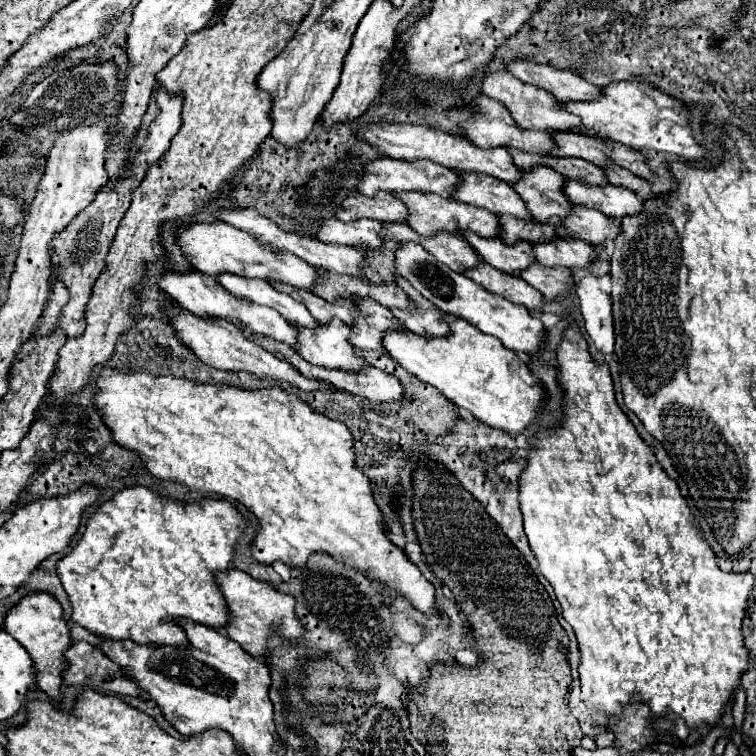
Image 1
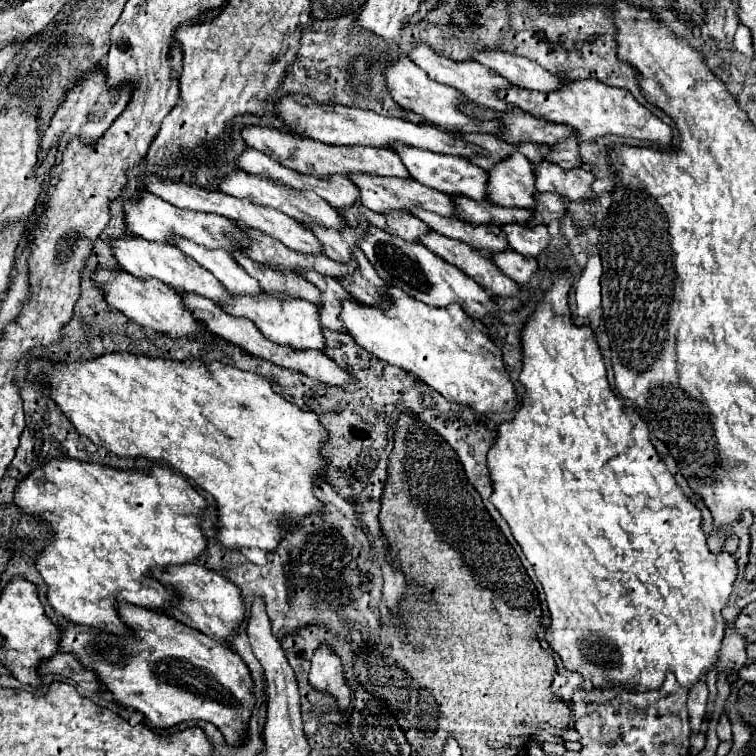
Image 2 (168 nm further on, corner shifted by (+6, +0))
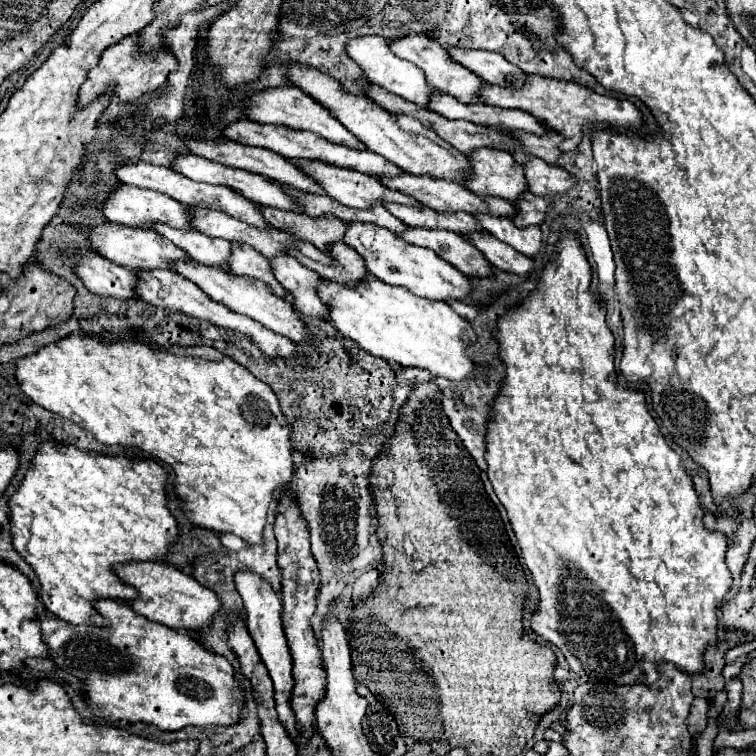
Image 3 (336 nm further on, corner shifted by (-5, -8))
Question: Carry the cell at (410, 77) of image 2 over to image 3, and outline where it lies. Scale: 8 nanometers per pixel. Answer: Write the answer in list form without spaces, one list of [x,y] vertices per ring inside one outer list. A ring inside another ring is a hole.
[[[362,36],[362,38],[356,38],[356,40],[350,40],[346,44],[346,52],[350,54],[352,60],[356,60],[356,64],[364,70],[364,74],[368,76],[368,80],[396,96],[402,96],[404,100],[410,100],[422,108],[428,108],[428,102],[430,98],[434,96],[434,88],[428,84],[424,72],[414,66],[412,62],[406,62],[402,58],[398,58],[396,54],[390,52],[390,46],[386,44],[384,38],[380,36]]]

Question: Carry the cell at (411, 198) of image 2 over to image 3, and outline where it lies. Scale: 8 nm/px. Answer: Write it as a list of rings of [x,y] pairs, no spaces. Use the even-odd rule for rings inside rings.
[[[300,164],[300,168],[304,168],[304,172],[312,172],[312,176],[324,184],[324,190],[330,198],[352,208],[372,208],[386,202],[422,208],[422,204],[410,194],[392,190],[378,178],[364,176],[362,172],[352,172],[348,168],[328,168],[328,164]]]

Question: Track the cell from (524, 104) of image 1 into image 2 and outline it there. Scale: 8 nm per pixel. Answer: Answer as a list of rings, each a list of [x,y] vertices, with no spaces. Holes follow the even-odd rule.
[[[415,42],[415,46],[409,50],[407,56],[409,56],[417,66],[421,66],[421,68],[427,72],[427,76],[429,76],[431,80],[441,82],[441,84],[447,84],[447,86],[451,86],[451,88],[457,88],[467,100],[471,100],[471,102],[475,102],[475,104],[481,104],[481,106],[485,106],[485,108],[493,108],[493,110],[507,110],[507,108],[511,108],[507,102],[499,100],[497,94],[495,94],[499,88],[507,88],[507,86],[511,86],[511,84],[509,84],[507,80],[503,80],[499,74],[495,74],[493,70],[481,66],[479,62],[473,62],[473,60],[467,60],[467,62],[451,60],[451,58],[447,58],[447,56],[441,56],[441,54],[433,52],[431,46],[427,46],[427,44],[423,44],[423,42]]]

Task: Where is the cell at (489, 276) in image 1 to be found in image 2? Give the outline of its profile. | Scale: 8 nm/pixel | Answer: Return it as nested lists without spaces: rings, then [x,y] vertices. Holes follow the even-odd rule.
[[[433,230],[425,232],[425,236],[421,236],[419,242],[425,244],[439,258],[443,258],[449,264],[457,266],[461,272],[471,276],[477,284],[491,290],[493,294],[497,294],[497,296],[515,296],[519,292],[519,286],[513,280],[509,280],[491,262],[491,258],[487,258],[485,254],[481,254],[479,250],[475,250],[469,244],[465,244],[461,240],[447,238],[447,236],[443,236],[439,232],[433,232]]]

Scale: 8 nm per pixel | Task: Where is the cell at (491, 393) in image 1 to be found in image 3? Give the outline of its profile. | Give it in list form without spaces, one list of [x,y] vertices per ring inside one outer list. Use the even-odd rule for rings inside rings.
[[[372,274],[356,288],[324,280],[320,284],[320,298],[324,298],[330,306],[330,322],[338,328],[338,332],[354,340],[372,356],[406,368],[424,368],[432,376],[442,376],[450,382],[460,382],[468,376],[488,372],[488,366],[478,366],[466,354],[466,350],[476,342],[476,332],[470,322],[456,314],[446,302],[430,302],[420,296],[412,296],[406,288],[384,284]]]

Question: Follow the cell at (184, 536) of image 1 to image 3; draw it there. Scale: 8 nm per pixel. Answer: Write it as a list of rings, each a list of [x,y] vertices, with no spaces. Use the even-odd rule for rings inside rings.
[[[54,442],[42,444],[8,506],[14,548],[38,574],[42,584],[40,598],[48,612],[68,624],[108,628],[110,622],[94,608],[96,600],[112,598],[130,602],[138,598],[138,590],[122,582],[112,566],[128,562],[162,562],[176,538],[180,538],[176,518],[166,508],[166,482],[168,472],[154,460],[80,452],[74,446],[58,446]]]

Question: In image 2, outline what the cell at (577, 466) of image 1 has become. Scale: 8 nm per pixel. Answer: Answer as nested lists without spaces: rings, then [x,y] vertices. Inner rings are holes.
[[[569,270],[553,272],[553,284],[545,292],[543,300],[537,302],[535,312],[525,320],[521,330],[521,354],[523,368],[519,374],[519,382],[525,386],[523,402],[513,420],[507,420],[497,430],[497,440],[487,452],[487,468],[493,484],[493,506],[501,512],[505,522],[509,524],[517,544],[521,546],[525,558],[533,564],[537,580],[543,586],[545,600],[551,614],[551,624],[545,630],[545,640],[551,648],[561,656],[567,670],[581,674],[597,688],[609,688],[621,684],[623,688],[633,690],[657,690],[665,672],[673,672],[677,682],[685,688],[691,688],[699,682],[701,674],[707,674],[711,666],[719,660],[719,648],[725,632],[725,618],[721,616],[721,608],[727,604],[727,598],[733,590],[733,582],[737,578],[737,564],[727,552],[713,554],[707,548],[705,532],[701,530],[701,512],[693,500],[689,500],[683,490],[677,486],[675,478],[657,456],[655,446],[649,440],[649,428],[643,418],[627,408],[621,398],[617,398],[607,382],[605,362],[601,350],[597,346],[595,334],[589,326],[575,326],[569,312],[569,290],[573,284],[573,274]]]

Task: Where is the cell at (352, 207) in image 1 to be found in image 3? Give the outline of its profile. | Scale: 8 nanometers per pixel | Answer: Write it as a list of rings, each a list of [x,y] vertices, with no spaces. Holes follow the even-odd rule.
[[[232,140],[228,142],[218,142],[218,144],[212,144],[212,142],[192,142],[190,144],[190,150],[196,154],[196,156],[204,156],[208,160],[216,160],[224,166],[230,166],[230,168],[240,168],[240,170],[248,170],[248,172],[256,172],[256,174],[262,174],[262,176],[268,176],[270,180],[276,180],[280,184],[286,184],[294,190],[300,190],[300,192],[308,192],[308,194],[326,194],[324,188],[312,178],[308,176],[302,168],[298,168],[294,162],[290,162],[288,158],[276,154],[276,152],[268,152],[266,148],[248,148],[244,144],[236,144]]]

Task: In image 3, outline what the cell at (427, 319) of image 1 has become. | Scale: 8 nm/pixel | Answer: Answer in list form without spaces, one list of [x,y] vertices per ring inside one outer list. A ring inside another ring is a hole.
[[[344,242],[334,244],[330,248],[330,256],[336,260],[334,266],[322,266],[318,262],[308,260],[306,256],[298,256],[298,262],[308,266],[310,270],[318,272],[324,280],[332,280],[336,284],[346,284],[350,288],[360,284],[360,280],[364,280],[368,276],[364,258],[354,248],[350,248],[348,244],[344,244]]]

